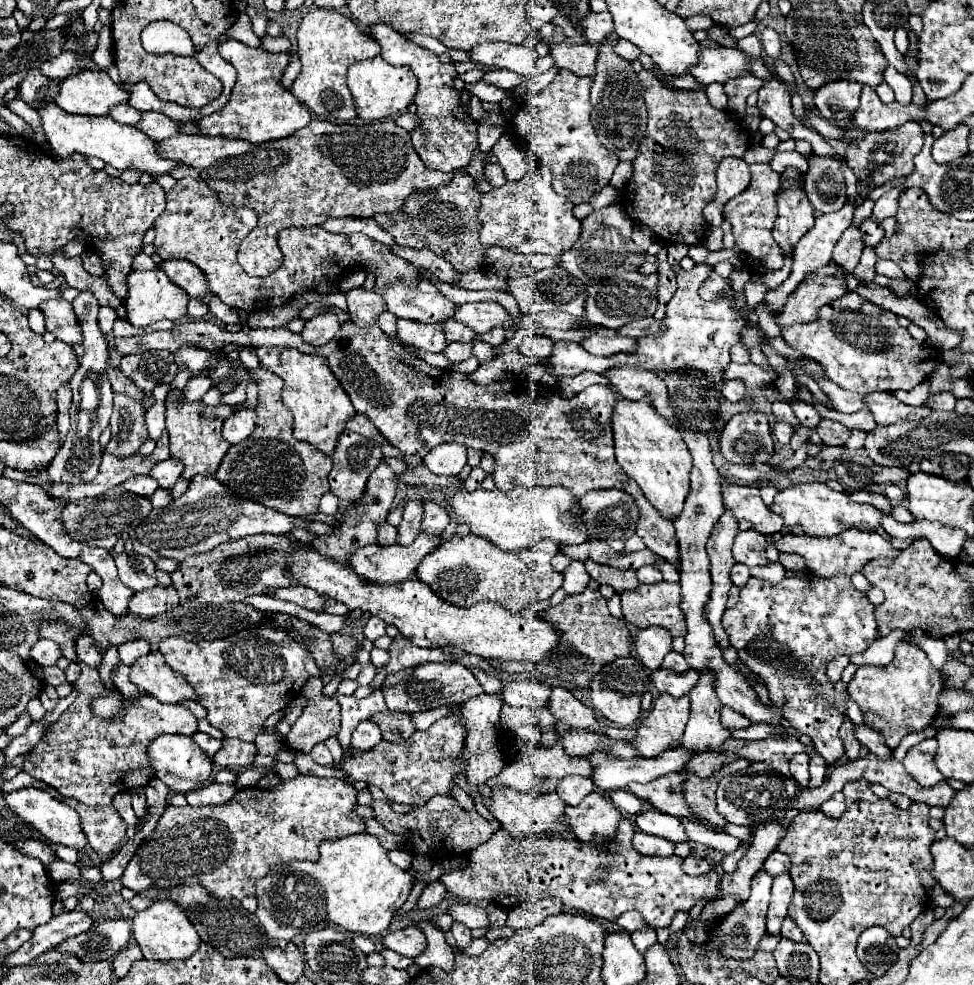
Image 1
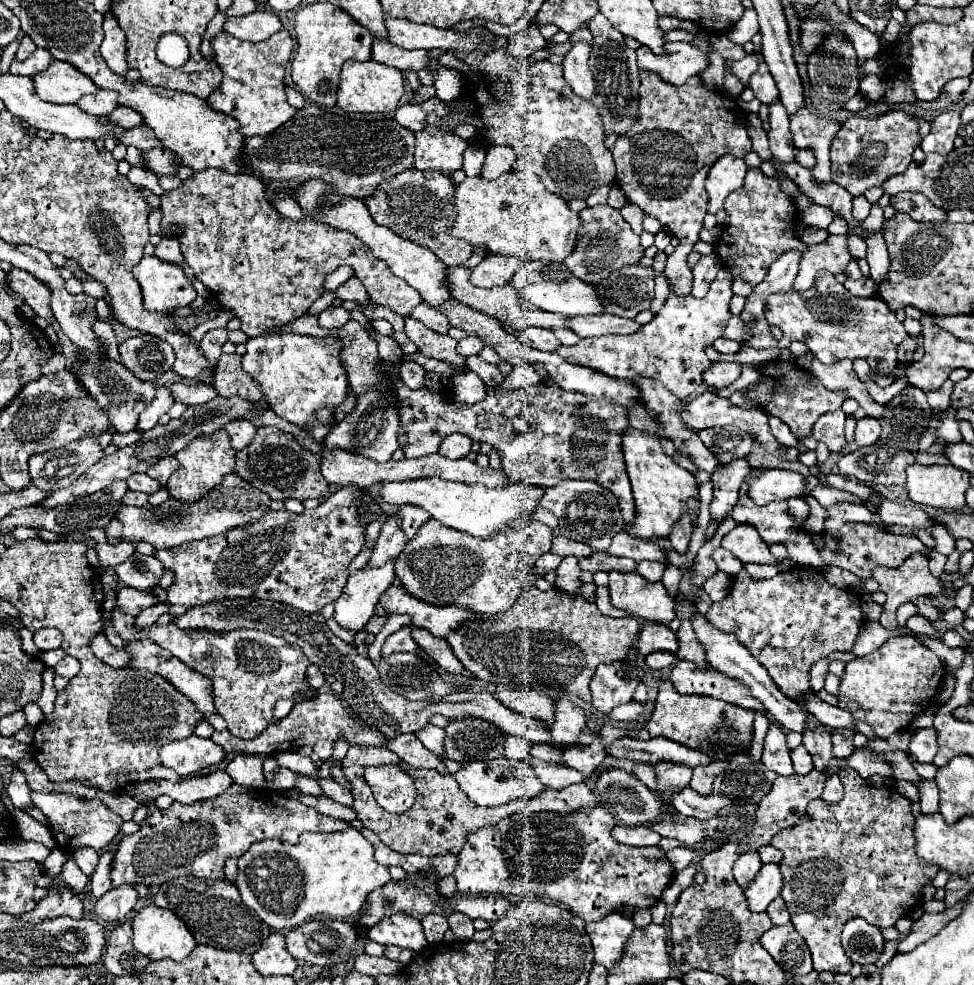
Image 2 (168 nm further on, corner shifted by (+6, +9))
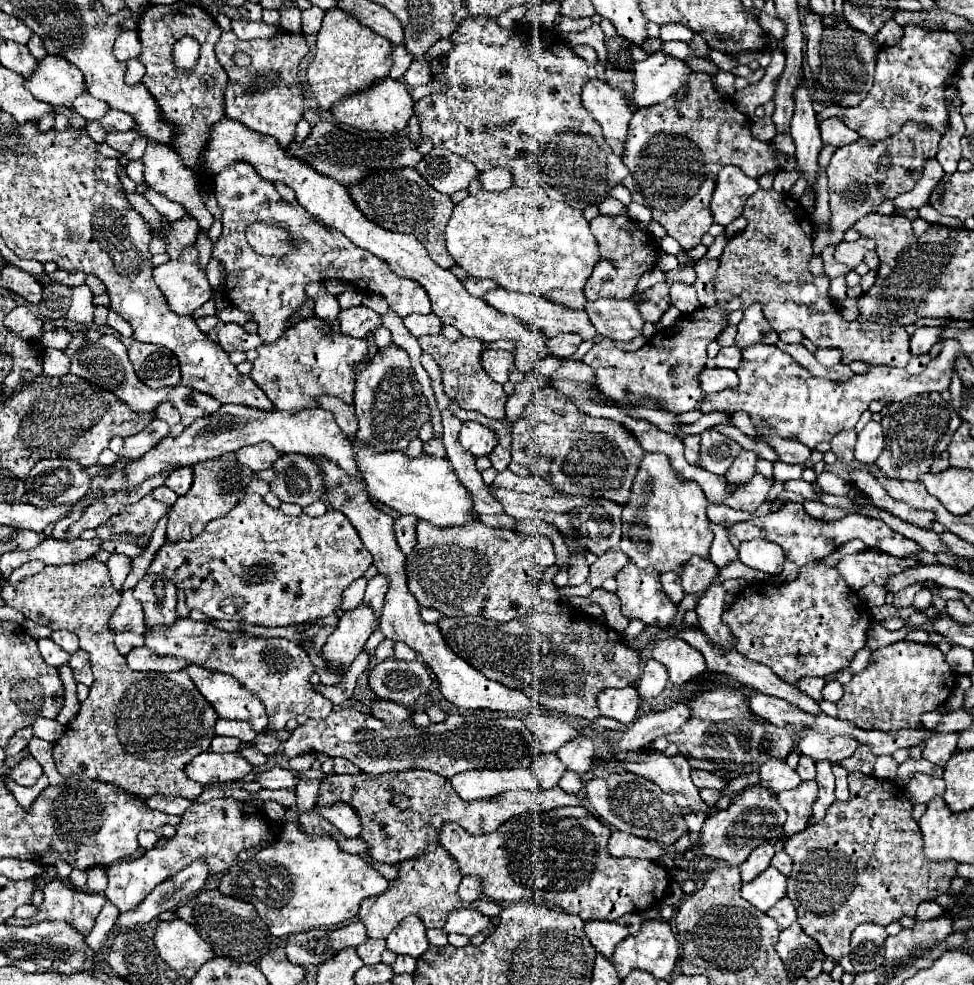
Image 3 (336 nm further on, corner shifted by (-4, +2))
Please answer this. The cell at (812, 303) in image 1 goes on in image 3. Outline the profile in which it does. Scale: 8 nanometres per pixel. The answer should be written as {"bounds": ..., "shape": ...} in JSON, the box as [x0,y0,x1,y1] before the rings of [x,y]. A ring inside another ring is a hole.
{"bounds":[835,238,875,270],"shape":[[[859,238],[855,242],[841,242],[835,250],[835,260],[847,264],[851,270],[855,270],[855,266],[859,266],[863,262],[863,256],[875,250],[875,242],[871,242],[869,238]]]}

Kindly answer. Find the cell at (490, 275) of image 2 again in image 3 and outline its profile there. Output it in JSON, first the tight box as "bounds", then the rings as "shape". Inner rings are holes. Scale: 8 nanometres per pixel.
{"bounds":[463,278,499,296],"shape":[[[471,278],[471,280],[465,280],[463,282],[465,284],[465,288],[473,294],[473,296],[483,296],[483,294],[487,294],[487,292],[491,292],[491,290],[495,290],[499,284],[493,280],[493,278],[483,278],[483,280],[477,280],[477,278]]]}

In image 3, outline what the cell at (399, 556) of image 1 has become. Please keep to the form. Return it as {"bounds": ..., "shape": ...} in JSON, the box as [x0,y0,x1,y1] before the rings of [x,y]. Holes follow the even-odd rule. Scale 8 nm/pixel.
{"bounds":[323,602,377,670],"shape":[[[361,602],[357,608],[347,610],[335,632],[323,646],[323,658],[331,662],[329,670],[343,670],[351,666],[355,656],[365,646],[367,638],[377,630],[377,618],[371,606]]]}

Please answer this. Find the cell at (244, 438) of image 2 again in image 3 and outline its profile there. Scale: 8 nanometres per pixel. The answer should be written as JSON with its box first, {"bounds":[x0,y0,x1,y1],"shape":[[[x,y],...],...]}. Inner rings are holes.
{"bounds":[237,442,279,472],"shape":[[[259,442],[253,446],[243,446],[237,450],[239,464],[249,466],[253,472],[271,468],[271,464],[279,458],[279,452],[269,442]]]}

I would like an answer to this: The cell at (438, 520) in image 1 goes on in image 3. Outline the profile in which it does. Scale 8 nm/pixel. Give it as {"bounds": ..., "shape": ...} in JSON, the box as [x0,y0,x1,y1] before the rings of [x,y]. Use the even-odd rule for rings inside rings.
{"bounds":[395,516,419,554],"shape":[[[399,516],[395,520],[395,536],[397,536],[399,548],[403,550],[403,554],[409,554],[417,544],[417,534],[415,534],[417,522],[419,518],[415,516]]]}

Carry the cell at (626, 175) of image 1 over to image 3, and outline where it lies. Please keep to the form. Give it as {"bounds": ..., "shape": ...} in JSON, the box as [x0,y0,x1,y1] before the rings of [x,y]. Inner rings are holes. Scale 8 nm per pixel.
{"bounds":[581,78,633,156],"shape":[[[593,78],[583,86],[581,98],[583,98],[583,106],[601,124],[603,136],[611,146],[613,154],[621,156],[627,138],[627,124],[633,116],[623,94],[615,88],[609,88],[605,82]]]}

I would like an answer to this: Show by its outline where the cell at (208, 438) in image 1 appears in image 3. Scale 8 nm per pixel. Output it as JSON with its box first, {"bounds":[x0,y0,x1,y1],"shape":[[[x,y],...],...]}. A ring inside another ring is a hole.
{"bounds":[167,456,253,540],"shape":[[[225,456],[225,460],[215,460],[215,462],[199,462],[193,466],[193,486],[189,488],[187,494],[179,496],[177,502],[169,508],[169,522],[167,522],[167,540],[191,540],[201,530],[205,524],[213,518],[225,516],[235,504],[241,500],[243,490],[247,484],[253,480],[253,472],[247,470],[247,466],[239,466],[235,456]]]}

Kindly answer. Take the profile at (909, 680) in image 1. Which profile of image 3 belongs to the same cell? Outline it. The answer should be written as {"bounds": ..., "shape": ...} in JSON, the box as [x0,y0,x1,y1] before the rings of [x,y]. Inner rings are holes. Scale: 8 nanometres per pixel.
{"bounds":[837,640,957,730],"shape":[[[909,640],[895,642],[891,646],[875,650],[871,654],[869,666],[843,686],[845,694],[837,702],[839,718],[863,730],[919,730],[923,726],[921,714],[937,710],[941,704],[945,704],[955,686],[957,674],[945,662],[945,656],[937,646]]]}

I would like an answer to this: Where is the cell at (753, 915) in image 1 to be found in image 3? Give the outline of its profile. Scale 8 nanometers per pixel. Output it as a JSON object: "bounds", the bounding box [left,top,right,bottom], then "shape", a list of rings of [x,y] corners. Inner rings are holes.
{"bounds":[741,842,775,882],"shape":[[[769,842],[757,846],[757,848],[749,854],[749,858],[741,864],[741,878],[743,878],[743,882],[751,882],[751,880],[755,880],[761,872],[765,872],[765,870],[769,868],[769,860],[773,858],[773,854],[775,854],[775,848],[773,848]]]}

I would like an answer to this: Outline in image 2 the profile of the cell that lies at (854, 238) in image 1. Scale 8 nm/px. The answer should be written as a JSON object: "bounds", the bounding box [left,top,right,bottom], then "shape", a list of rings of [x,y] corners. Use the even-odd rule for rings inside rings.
{"bounds":[849,231,867,259],"shape":[[[849,231],[849,251],[851,251],[851,255],[853,255],[855,259],[865,257],[865,253],[867,253],[865,241],[863,241],[861,237],[857,237],[855,233],[851,233],[851,231]]]}

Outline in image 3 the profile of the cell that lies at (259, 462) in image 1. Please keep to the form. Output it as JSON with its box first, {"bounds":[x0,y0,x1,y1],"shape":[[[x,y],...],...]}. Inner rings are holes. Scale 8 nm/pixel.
{"bounds":[255,454,325,506],"shape":[[[281,454],[277,462],[255,474],[269,484],[269,490],[289,504],[309,506],[325,494],[325,478],[321,466],[303,454]]]}

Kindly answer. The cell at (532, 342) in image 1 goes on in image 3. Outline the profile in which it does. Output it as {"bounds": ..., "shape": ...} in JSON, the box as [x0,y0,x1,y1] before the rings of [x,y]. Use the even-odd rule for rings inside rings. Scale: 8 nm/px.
{"bounds":[547,334,583,358],"shape":[[[557,334],[555,338],[547,340],[547,348],[551,350],[553,356],[559,358],[569,358],[581,344],[583,340],[577,334]]]}

